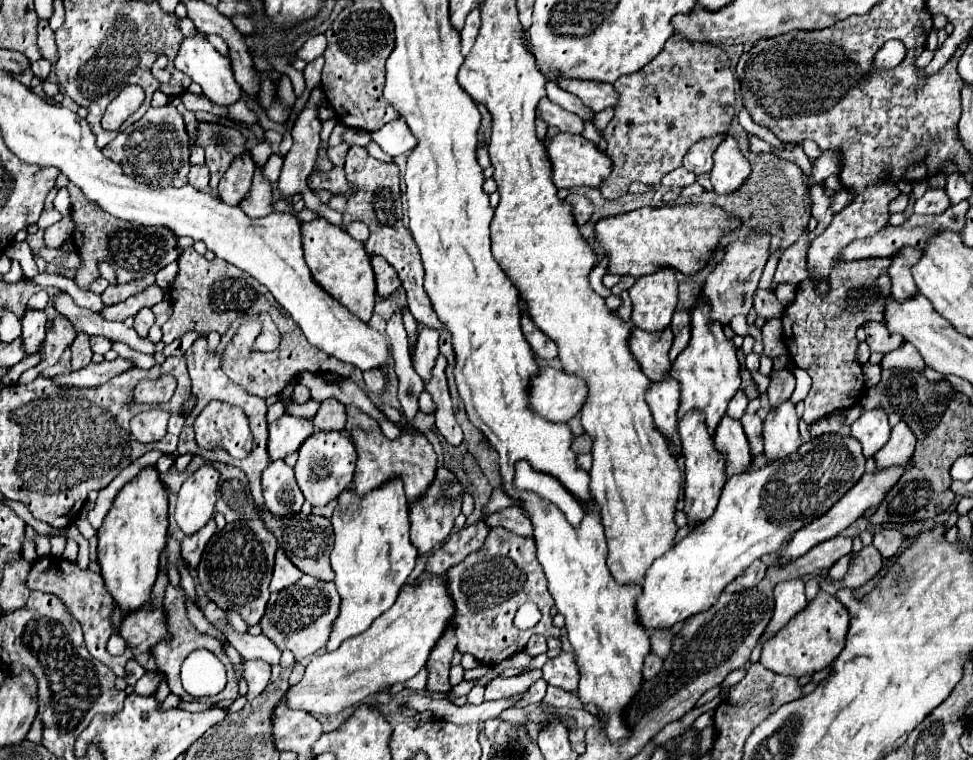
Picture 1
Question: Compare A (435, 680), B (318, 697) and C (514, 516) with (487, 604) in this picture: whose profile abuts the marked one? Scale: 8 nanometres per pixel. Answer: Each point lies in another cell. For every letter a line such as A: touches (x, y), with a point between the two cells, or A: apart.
A: touches (455, 638)
B: touches (452, 598)
C: touches (512, 531)

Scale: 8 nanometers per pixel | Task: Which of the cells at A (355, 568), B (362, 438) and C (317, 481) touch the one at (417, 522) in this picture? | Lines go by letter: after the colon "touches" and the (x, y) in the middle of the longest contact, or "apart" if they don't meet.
A: touches (409, 532)
B: touches (427, 488)
C: apart

